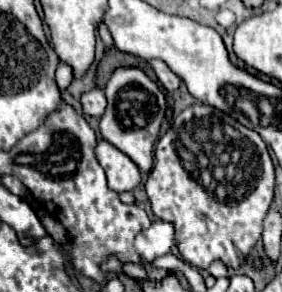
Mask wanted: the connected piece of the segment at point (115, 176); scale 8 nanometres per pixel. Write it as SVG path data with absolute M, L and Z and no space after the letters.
M98 141L96 159L106 171L108 187L114 189L116 193L132 191L140 183L140 171L136 163L122 151L118 151L114 145L110 145L108 141Z

